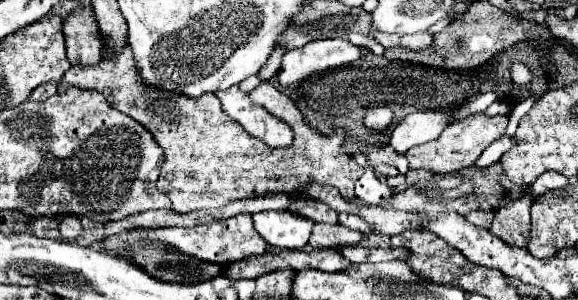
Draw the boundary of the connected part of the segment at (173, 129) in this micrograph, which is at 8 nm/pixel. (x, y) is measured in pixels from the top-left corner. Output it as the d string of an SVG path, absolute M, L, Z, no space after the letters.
M126 43L116 57L104 57L104 61L96 67L70 67L60 83L46 83L34 89L34 93L30 93L32 101L44 101L54 95L62 83L82 89L98 89L114 109L130 115L154 135L158 145L164 149L158 189L170 197L172 207L178 213L224 207L228 201L264 195L266 191L292 193L310 181L332 185L346 201L350 201L354 199L354 183L364 173L364 169L358 167L348 153L344 153L344 133L324 137L304 125L302 129L298 127L300 153L278 155L278 149L268 147L262 139L246 133L238 121L230 119L222 111L214 93L194 99L146 85L136 69L130 43Z

